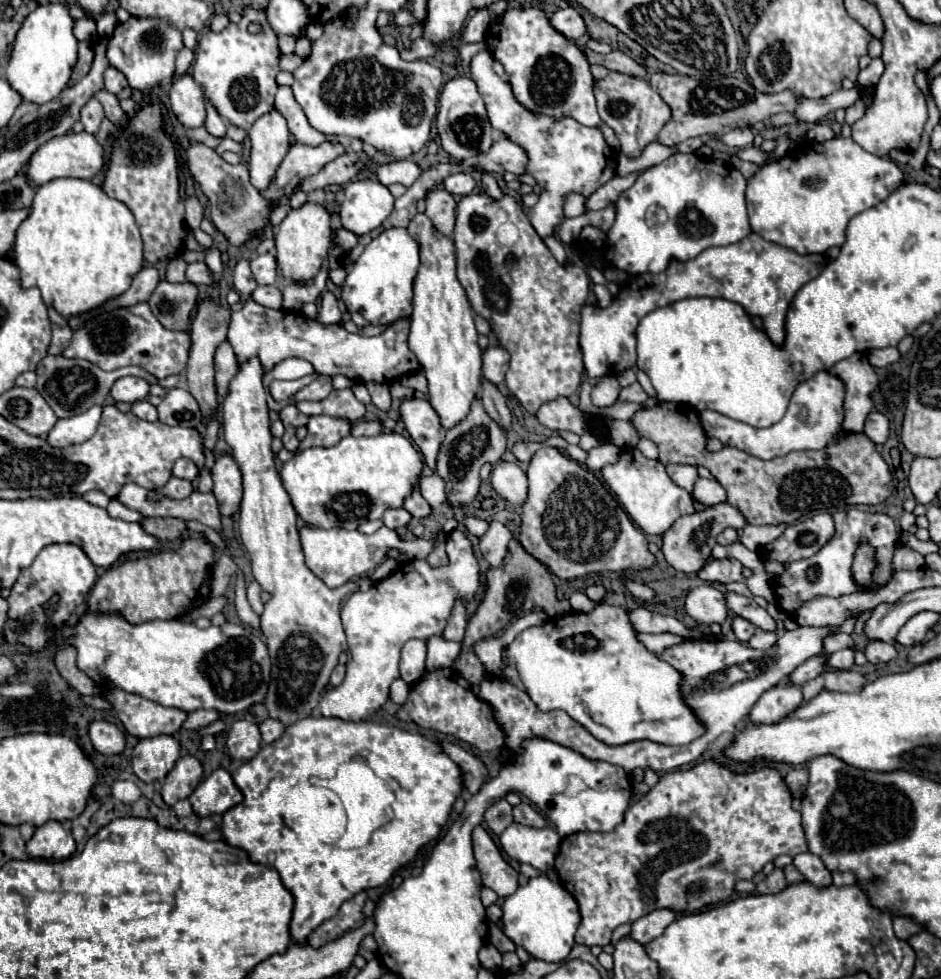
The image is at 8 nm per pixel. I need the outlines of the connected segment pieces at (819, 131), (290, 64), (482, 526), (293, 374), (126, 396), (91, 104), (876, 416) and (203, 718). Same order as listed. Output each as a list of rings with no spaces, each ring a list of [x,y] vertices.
[[[816,124],[811,130],[807,132],[807,139],[817,143],[822,143],[830,140],[835,136],[830,126],[825,124]]]
[[[280,55],[280,63],[278,63],[278,67],[282,69],[282,71],[294,71],[296,67],[300,67],[302,65],[302,59],[298,57],[298,55]]]
[[[464,517],[462,521],[460,521],[472,535],[476,535],[476,537],[480,537],[480,535],[484,535],[486,531],[488,531],[488,521],[484,521],[484,519],[474,519],[474,517]]]
[[[288,357],[264,375],[264,385],[268,387],[268,381],[272,381],[272,379],[300,379],[300,377],[310,375],[310,373],[314,373],[314,369],[308,361],[298,359],[298,357]]]
[[[122,377],[112,385],[112,399],[114,401],[126,401],[126,403],[136,403],[148,397],[150,385],[140,379],[140,377]]]
[[[92,97],[92,99],[82,107],[82,115],[80,115],[80,121],[82,121],[82,125],[84,125],[84,131],[86,131],[86,133],[96,133],[98,127],[100,127],[100,123],[102,123],[102,119],[104,119],[104,109],[102,109],[100,101]]]
[[[878,411],[870,413],[868,419],[866,419],[866,425],[864,425],[864,435],[872,443],[882,445],[888,439],[888,419],[882,413],[878,413]]]
[[[198,709],[198,711],[192,711],[190,713],[190,717],[184,723],[184,729],[202,729],[202,727],[208,727],[216,719],[220,719],[220,713],[218,711]]]

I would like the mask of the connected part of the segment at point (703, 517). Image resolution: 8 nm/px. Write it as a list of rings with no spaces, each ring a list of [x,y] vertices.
[[[728,501],[724,503],[716,503],[712,507],[706,507],[702,511],[696,511],[692,515],[684,515],[680,519],[676,519],[676,523],[672,523],[672,527],[662,535],[664,543],[662,543],[662,551],[666,561],[676,567],[676,571],[684,571],[684,573],[696,573],[704,567],[704,563],[710,559],[710,551],[716,545],[716,537],[728,529],[742,529],[746,525],[744,515],[740,513],[738,507],[732,507]]]

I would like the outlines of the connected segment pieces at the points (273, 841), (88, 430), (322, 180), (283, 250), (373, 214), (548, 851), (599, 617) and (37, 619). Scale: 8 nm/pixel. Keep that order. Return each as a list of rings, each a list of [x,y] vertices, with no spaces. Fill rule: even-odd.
[[[312,715],[286,727],[276,743],[264,745],[258,755],[246,761],[232,777],[244,799],[222,815],[220,831],[224,841],[230,847],[244,849],[252,863],[272,865],[280,873],[284,887],[294,895],[290,937],[298,945],[306,945],[308,935],[320,927],[320,923],[332,919],[344,901],[360,891],[386,885],[396,869],[416,857],[422,845],[436,839],[450,817],[456,797],[464,789],[460,767],[456,767],[434,741],[418,733],[378,725],[374,721],[344,721]]]
[[[90,407],[86,413],[68,417],[68,419],[58,419],[56,427],[48,433],[48,443],[52,447],[68,447],[68,445],[78,445],[88,441],[100,423],[100,413],[102,407]]]
[[[348,151],[340,157],[336,157],[334,161],[330,161],[328,165],[322,167],[322,171],[314,177],[308,177],[300,183],[300,191],[314,191],[314,189],[322,189],[322,187],[328,187],[328,185],[342,185],[342,183],[348,183],[352,181],[360,169],[364,165],[368,165],[370,159],[364,151],[360,153],[354,153],[354,151]]]
[[[306,201],[302,207],[290,209],[286,219],[280,223],[280,227],[274,233],[276,261],[278,261],[278,267],[282,269],[282,273],[286,277],[290,277],[292,281],[310,281],[312,277],[316,277],[318,269],[322,267],[322,263],[328,257],[328,249],[332,245],[332,235],[334,235],[332,215],[324,205]]]
[[[352,181],[344,193],[346,197],[340,209],[340,225],[356,235],[366,235],[380,227],[392,213],[394,197],[380,181]]]
[[[512,823],[502,835],[500,845],[510,859],[528,863],[538,871],[554,867],[554,857],[560,847],[560,835],[550,827],[526,827]]]
[[[602,601],[588,613],[570,613],[560,619],[550,619],[548,633],[544,627],[524,629],[508,645],[508,665],[518,669],[526,693],[540,711],[566,711],[576,723],[606,745],[616,747],[640,739],[662,745],[686,745],[698,739],[704,735],[706,727],[682,699],[682,673],[662,661],[656,653],[648,651],[636,635],[638,631],[632,627],[628,611]]]
[[[54,543],[54,545],[48,545],[44,547],[38,557],[34,559],[34,563],[30,567],[26,567],[16,583],[12,585],[12,593],[8,597],[8,603],[10,603],[10,617],[16,619],[20,615],[26,615],[26,613],[32,613],[34,615],[34,625],[30,631],[22,631],[22,633],[16,633],[16,623],[18,621],[12,621],[8,627],[6,627],[6,641],[8,643],[22,643],[26,647],[30,647],[32,651],[38,651],[42,649],[48,641],[50,641],[50,631],[48,631],[48,623],[50,619],[44,617],[44,607],[48,605],[48,599],[58,593],[60,595],[60,603],[56,605],[54,609],[54,615],[52,615],[52,621],[56,625],[62,625],[66,623],[72,613],[84,605],[92,585],[96,583],[96,567],[92,565],[92,561],[88,559],[88,555],[78,547],[78,545],[72,545],[72,543]]]

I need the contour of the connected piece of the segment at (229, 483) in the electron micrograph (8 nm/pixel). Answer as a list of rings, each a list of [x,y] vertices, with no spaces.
[[[218,455],[212,467],[214,495],[220,505],[222,515],[234,515],[242,501],[242,473],[232,455]]]

